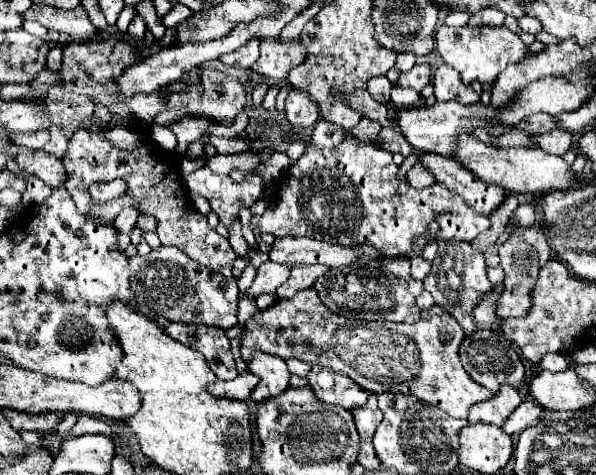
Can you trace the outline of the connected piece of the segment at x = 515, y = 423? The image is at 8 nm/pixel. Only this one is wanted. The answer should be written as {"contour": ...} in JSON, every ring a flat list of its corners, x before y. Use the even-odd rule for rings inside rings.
{"contour":[[525,399,525,401,513,411,513,415,509,417,509,421,507,421,501,429,503,429,505,433,509,433,509,435,521,433,523,429,531,427,531,425,541,417,541,411,543,411,543,408,540,405,529,401,529,399]]}

